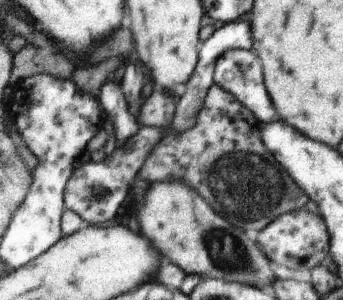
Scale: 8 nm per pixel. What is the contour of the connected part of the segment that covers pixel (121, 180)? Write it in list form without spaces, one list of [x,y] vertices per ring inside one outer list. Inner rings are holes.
[[[153,126],[139,127],[135,136],[131,136],[127,142],[114,148],[111,154],[105,155],[101,162],[89,160],[73,168],[71,176],[65,183],[64,208],[75,212],[81,220],[89,225],[105,225],[105,222],[109,222],[111,216],[115,216],[115,212],[123,204],[127,190],[129,190],[129,184],[135,178],[137,168],[141,166],[149,148],[165,136],[165,129],[165,127],[153,128]]]

